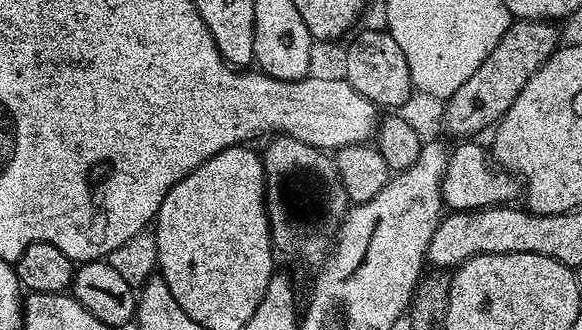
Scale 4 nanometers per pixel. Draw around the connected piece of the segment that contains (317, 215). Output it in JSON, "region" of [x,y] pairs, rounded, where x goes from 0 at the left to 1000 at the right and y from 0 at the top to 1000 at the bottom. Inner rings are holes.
{"region":[[[476,406],[464,424],[469,427],[457,442],[448,488],[455,506],[455,642],[462,652],[469,748],[503,788],[557,791],[603,627],[574,476],[498,412]]]}

